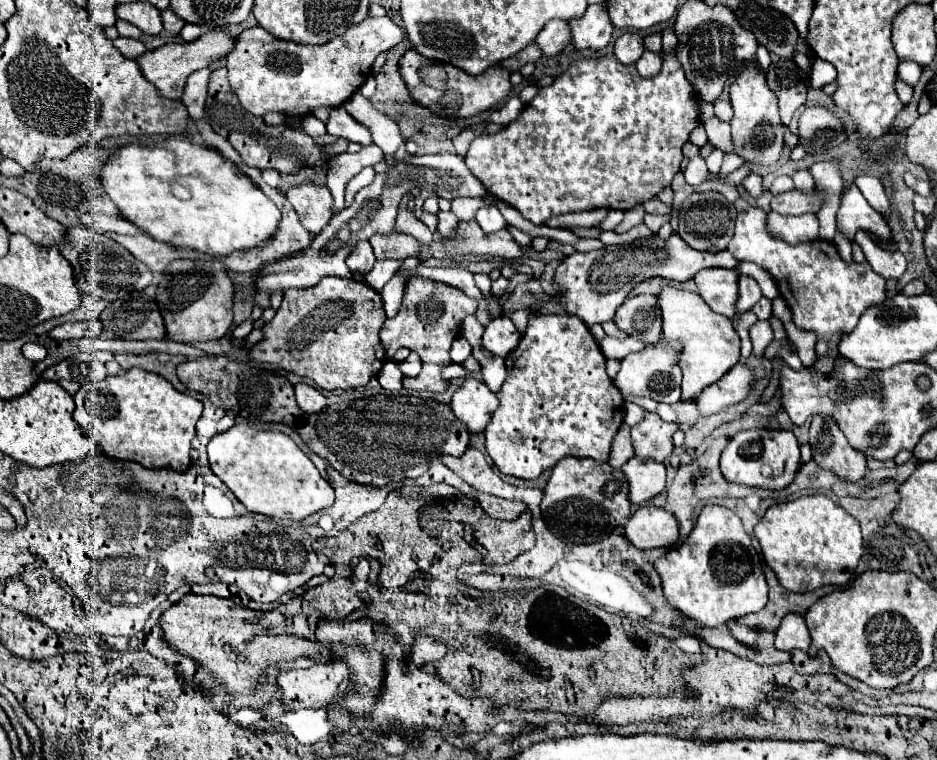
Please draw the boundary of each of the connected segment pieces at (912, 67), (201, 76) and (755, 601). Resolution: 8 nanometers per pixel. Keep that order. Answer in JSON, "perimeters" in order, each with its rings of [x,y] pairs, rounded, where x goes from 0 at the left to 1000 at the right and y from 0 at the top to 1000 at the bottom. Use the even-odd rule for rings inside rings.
{"perimeters":[[[[962,78],[959,80],[959,91],[957,91],[959,101],[970,109],[970,112],[977,112],[981,107],[981,99],[983,99],[983,88],[977,83],[977,80],[968,80],[968,78]]],[[[212,91],[210,96],[202,99],[202,104],[200,104],[200,114],[197,114],[197,122],[193,128],[193,136],[197,136],[204,157],[217,154],[223,101],[225,101],[225,91]]],[[[759,662],[759,664],[752,664],[752,667],[748,670],[746,680],[744,680],[744,688],[742,688],[737,704],[735,704],[729,714],[718,717],[708,733],[703,733],[703,736],[699,738],[699,749],[701,749],[701,754],[703,754],[705,762],[708,762],[708,780],[710,780],[710,786],[714,788],[714,793],[720,796],[729,809],[733,809],[733,812],[737,812],[737,814],[750,820],[752,825],[767,825],[767,822],[776,820],[778,814],[789,814],[789,812],[793,812],[793,809],[808,807],[808,804],[812,804],[812,801],[816,799],[816,793],[819,793],[819,778],[821,778],[821,772],[819,772],[819,764],[816,764],[816,754],[814,754],[814,749],[812,749],[812,733],[810,733],[810,728],[806,725],[806,720],[801,717],[801,707],[795,701],[791,683],[789,683],[780,670],[769,667],[769,664],[761,664],[761,662]]]]}

